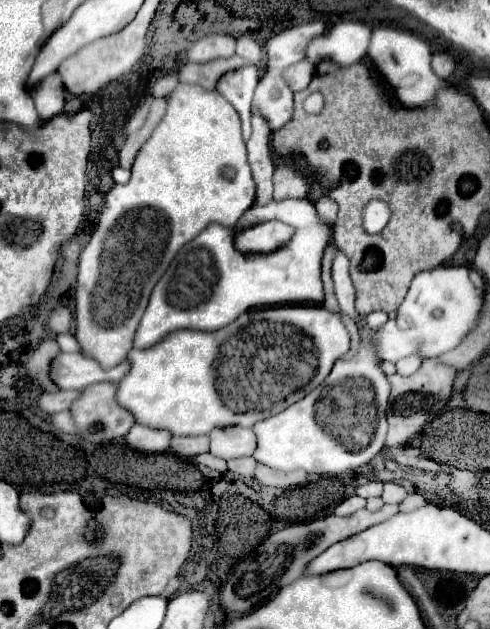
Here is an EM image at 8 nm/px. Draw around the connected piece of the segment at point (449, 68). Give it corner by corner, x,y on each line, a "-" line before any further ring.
439,52
439,54
433,54
433,70
439,78
449,78
451,72
455,70
455,62
449,54
445,52

